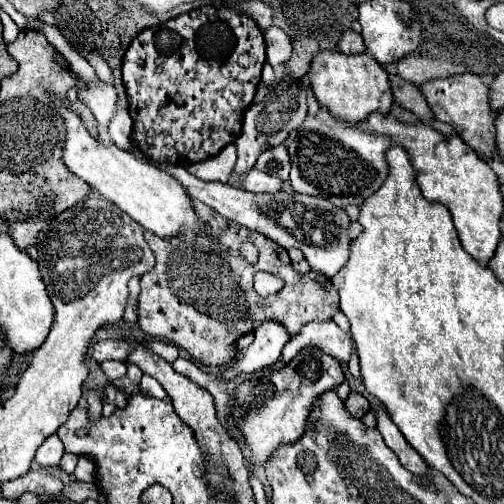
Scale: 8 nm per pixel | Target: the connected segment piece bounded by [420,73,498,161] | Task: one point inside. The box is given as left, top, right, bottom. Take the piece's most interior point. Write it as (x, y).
(462, 100)

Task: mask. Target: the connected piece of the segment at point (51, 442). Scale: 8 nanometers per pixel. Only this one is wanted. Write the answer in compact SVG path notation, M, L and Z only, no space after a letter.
M52 435L48 437L36 451L36 463L44 465L44 467L52 467L52 465L58 465L60 459L64 455L64 447L62 447L62 441L58 439L58 435Z

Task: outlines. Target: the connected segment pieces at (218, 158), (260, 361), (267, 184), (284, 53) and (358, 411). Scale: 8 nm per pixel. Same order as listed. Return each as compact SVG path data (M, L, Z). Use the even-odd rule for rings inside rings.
M230 143L218 155L208 157L206 161L190 165L188 173L192 173L194 177L198 177L202 181L226 183L230 173L232 173L232 169L234 169L234 163L236 163L236 147Z
M264 321L260 329L256 329L254 343L236 355L240 371L258 371L274 365L280 359L282 347L288 341L288 331L278 321Z
M252 169L242 177L242 187L246 191L254 191L254 193L278 193L278 191L282 191L284 181L268 175L268 173L262 173L258 169Z
M274 25L268 27L264 31L264 43L266 43L266 59L270 61L272 67L278 67L290 59L290 53L292 53L290 37L282 29Z
M350 393L350 397L348 397L344 403L346 403L348 413L350 413L352 417L356 417L356 419L362 419L364 413L370 411L368 399L366 399L364 395L360 395L360 393Z

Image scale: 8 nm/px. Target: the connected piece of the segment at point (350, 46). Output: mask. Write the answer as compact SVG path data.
M348 29L348 31L342 33L342 37L338 41L338 51L348 53L348 55L350 53L364 53L364 41L356 31Z

